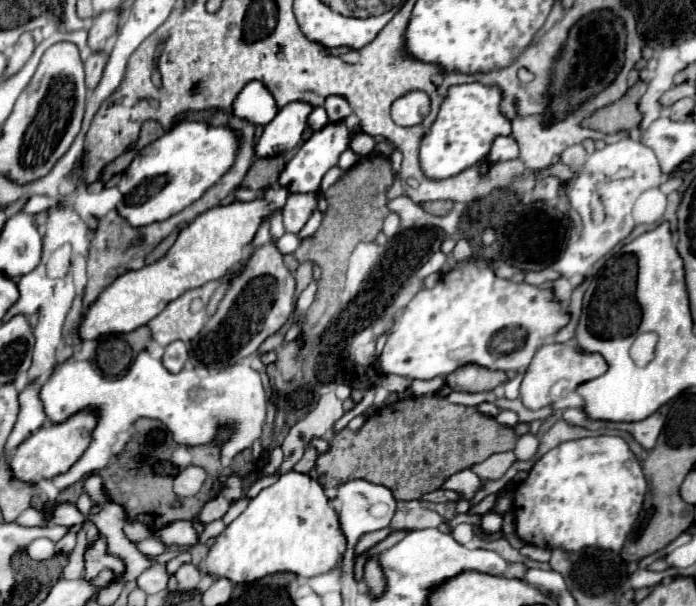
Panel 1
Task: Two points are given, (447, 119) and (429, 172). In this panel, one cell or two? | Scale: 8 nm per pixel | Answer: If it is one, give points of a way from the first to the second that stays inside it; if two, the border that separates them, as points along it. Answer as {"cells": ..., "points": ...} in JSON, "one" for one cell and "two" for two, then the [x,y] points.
{"cells":"one","points":[[435,145]]}

